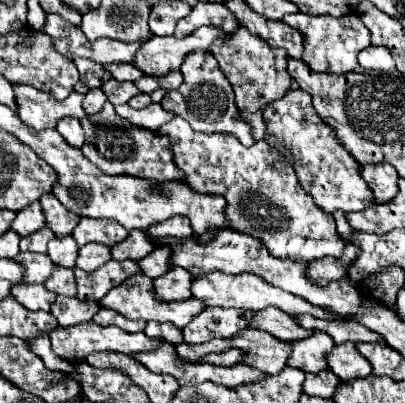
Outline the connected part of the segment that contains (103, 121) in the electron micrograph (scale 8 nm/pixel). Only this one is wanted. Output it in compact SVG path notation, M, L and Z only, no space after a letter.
M106 102L106 106L100 112L92 116L84 116L80 124L86 132L82 154L94 166L98 166L104 174L130 174L138 178L150 178L150 180L182 180L184 178L182 170L174 162L170 138L166 134L160 136L152 130L132 126L128 120L116 114L110 102Z

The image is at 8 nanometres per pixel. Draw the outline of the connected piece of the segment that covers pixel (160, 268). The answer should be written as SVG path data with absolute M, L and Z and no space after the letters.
M156 246L146 258L142 258L142 272L148 278L158 278L172 268L172 248L170 246Z

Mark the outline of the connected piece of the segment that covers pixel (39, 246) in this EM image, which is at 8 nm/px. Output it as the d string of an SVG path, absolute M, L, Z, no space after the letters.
M42 228L36 234L30 234L30 236L22 238L20 240L20 250L22 252L46 252L46 244L48 244L50 238L54 238L54 232L50 228Z

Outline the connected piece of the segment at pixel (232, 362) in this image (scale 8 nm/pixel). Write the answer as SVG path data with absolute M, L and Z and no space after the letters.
M230 348L230 350L224 350L220 354L208 354L208 356L200 358L198 362L202 362L202 364L208 362L208 364L214 364L214 366L236 366L236 364L242 362L242 358L244 358L242 350Z

